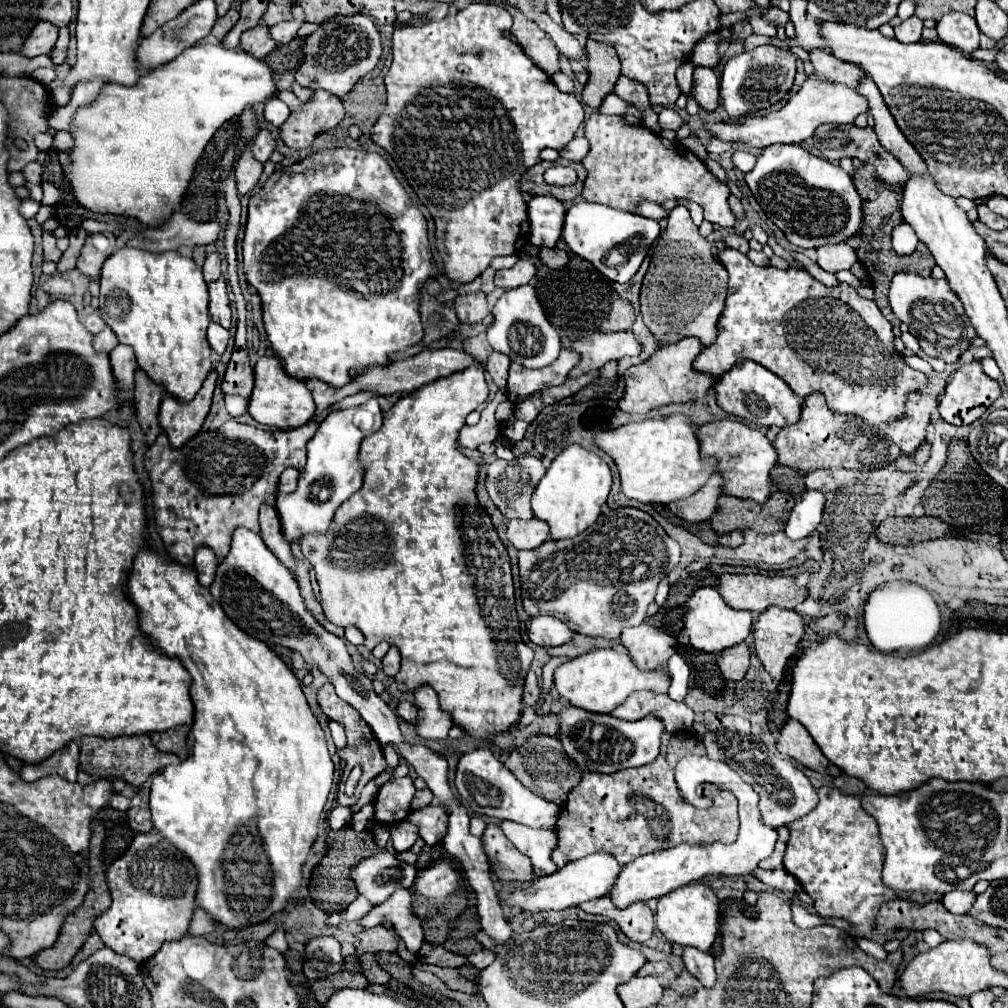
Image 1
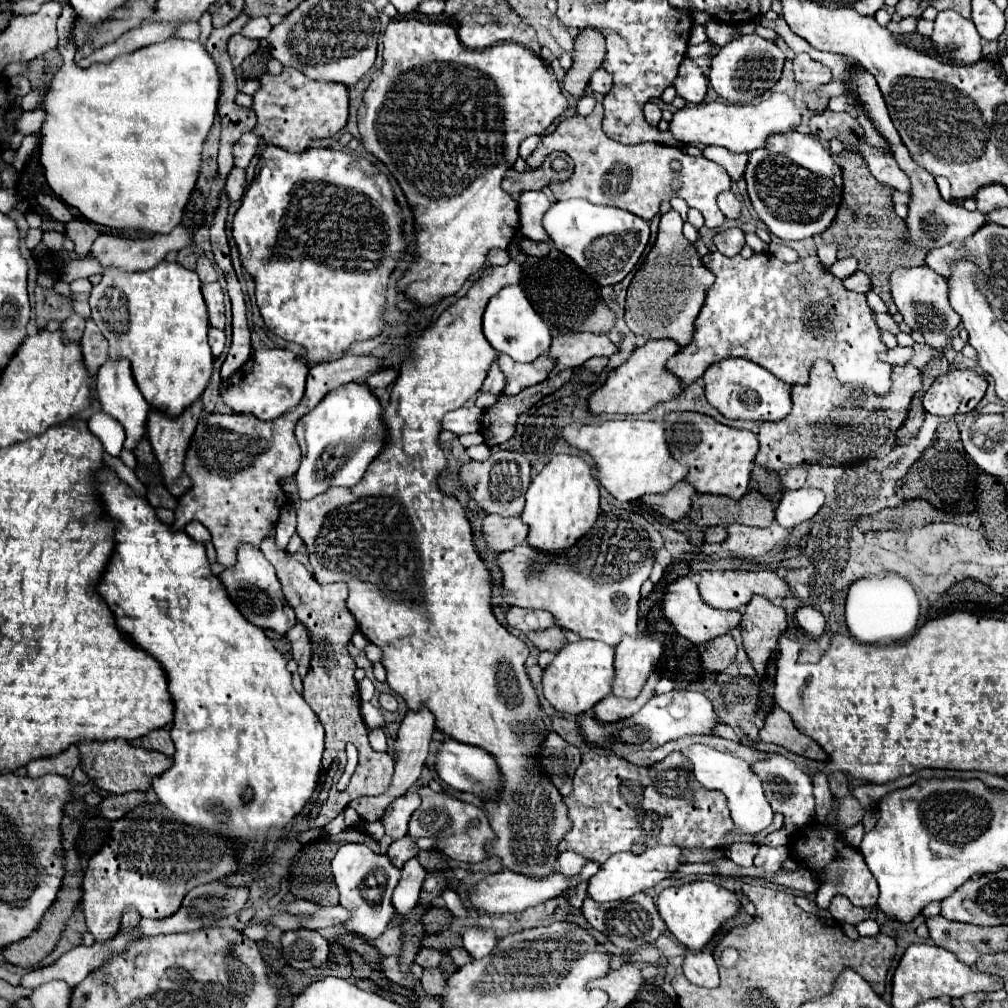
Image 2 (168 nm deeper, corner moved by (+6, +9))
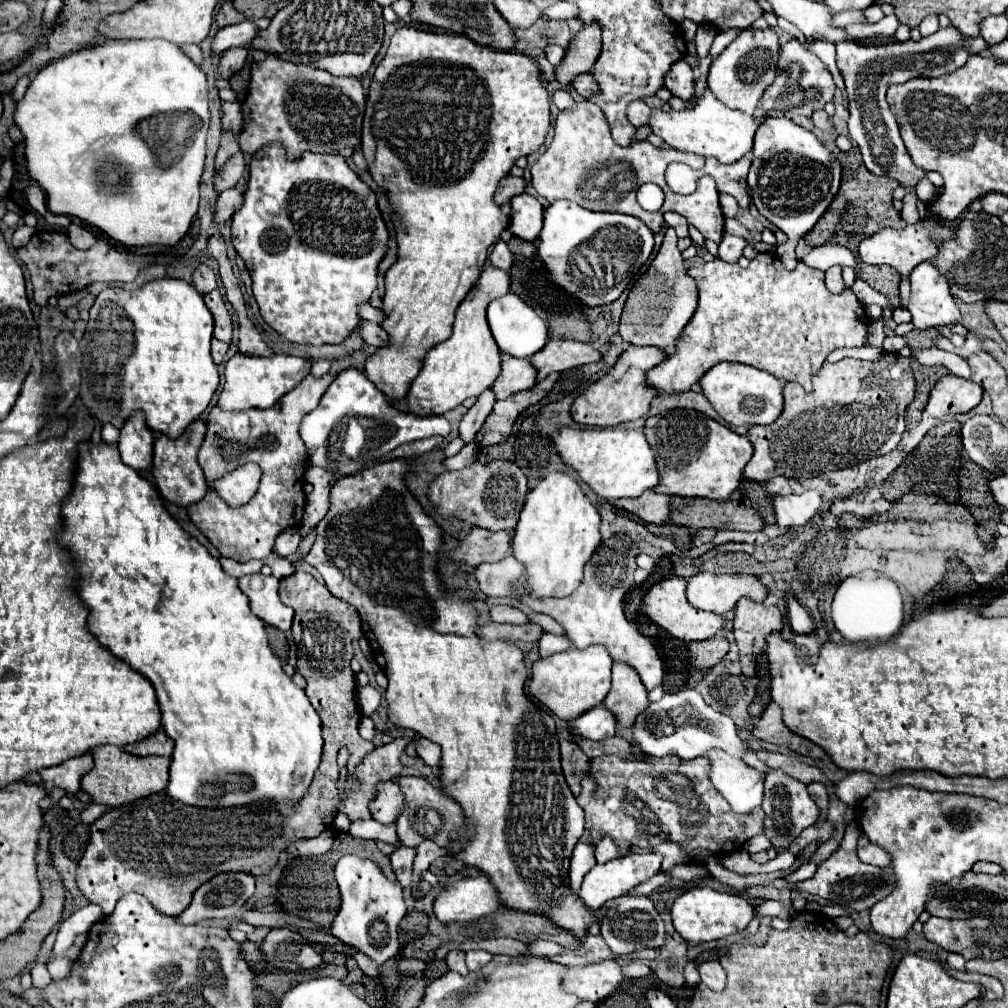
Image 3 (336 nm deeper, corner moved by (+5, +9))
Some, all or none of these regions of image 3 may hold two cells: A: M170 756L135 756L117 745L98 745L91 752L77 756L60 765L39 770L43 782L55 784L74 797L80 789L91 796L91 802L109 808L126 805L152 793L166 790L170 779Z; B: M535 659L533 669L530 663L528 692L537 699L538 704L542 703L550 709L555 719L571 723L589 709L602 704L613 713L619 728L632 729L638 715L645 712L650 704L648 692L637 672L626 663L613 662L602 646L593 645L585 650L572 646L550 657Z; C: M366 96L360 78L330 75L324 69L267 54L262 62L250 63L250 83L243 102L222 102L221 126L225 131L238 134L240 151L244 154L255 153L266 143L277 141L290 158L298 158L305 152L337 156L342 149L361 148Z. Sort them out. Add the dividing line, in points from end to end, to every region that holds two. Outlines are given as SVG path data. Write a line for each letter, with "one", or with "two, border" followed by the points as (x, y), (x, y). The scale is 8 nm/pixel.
A: two, border (91, 752), (93, 766), (80, 779), (80, 788)
B: two, border (613, 662), (609, 690), (602, 703)
C: two, border (240, 101), (241, 128), (239, 134)

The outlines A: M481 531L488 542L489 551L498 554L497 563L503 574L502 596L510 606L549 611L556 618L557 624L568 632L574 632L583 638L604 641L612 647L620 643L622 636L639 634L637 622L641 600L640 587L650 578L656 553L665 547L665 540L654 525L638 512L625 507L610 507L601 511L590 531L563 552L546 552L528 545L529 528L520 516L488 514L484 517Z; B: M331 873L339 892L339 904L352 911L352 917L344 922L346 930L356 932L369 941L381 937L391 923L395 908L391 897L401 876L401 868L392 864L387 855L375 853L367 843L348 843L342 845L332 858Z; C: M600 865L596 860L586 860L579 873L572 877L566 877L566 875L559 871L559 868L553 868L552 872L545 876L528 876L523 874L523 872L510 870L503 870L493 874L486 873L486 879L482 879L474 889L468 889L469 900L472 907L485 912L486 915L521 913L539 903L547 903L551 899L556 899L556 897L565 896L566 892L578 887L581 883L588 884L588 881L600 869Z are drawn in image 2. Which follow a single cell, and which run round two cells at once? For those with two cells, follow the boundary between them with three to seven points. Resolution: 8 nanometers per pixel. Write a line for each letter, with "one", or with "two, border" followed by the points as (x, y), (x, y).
A: two, border (526, 542), (524, 541), (498, 554)
B: one
C: one

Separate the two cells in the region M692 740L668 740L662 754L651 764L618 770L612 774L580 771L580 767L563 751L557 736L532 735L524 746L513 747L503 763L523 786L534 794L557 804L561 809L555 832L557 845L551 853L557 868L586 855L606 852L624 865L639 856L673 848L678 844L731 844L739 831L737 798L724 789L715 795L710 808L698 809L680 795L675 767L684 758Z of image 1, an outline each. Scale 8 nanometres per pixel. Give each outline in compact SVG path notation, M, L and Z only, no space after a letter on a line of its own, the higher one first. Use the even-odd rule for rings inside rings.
M532 735L524 746L513 747L503 758L503 763L523 786L534 794L557 804L562 809L568 801L568 795L581 782L583 771L570 756L563 751L557 736Z
M672 738L662 744L662 754L656 757L654 762L644 766L618 770L612 774L583 771L581 782L570 791L568 801L561 809L555 827L557 845L551 853L551 857L557 864L557 868L563 868L569 862L575 862L575 860L597 852L611 854L620 865L624 865L639 856L673 848L678 844L734 843L739 831L739 809L735 795L722 789L713 798L712 806L705 809L695 808L680 795L675 779L675 767L678 760L684 758L688 744L692 744L692 740L680 742L680 740Z

